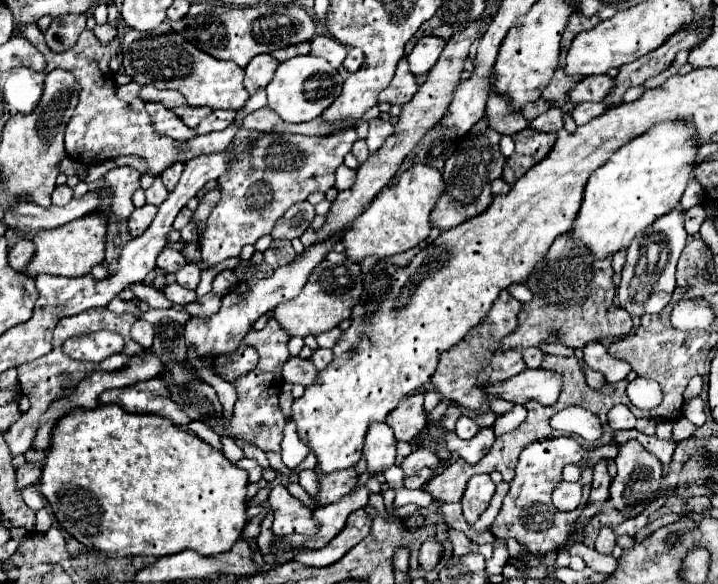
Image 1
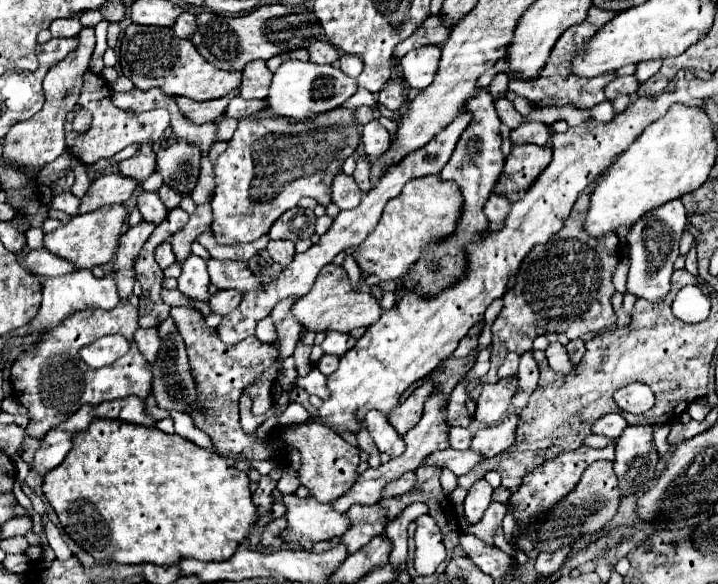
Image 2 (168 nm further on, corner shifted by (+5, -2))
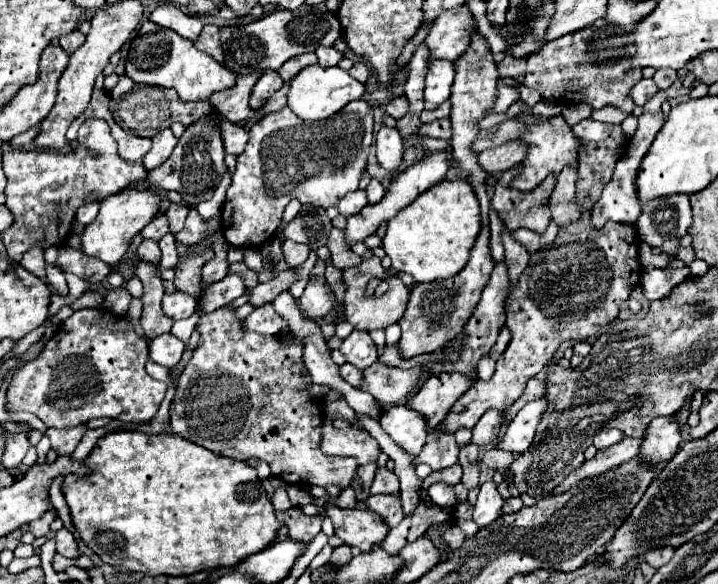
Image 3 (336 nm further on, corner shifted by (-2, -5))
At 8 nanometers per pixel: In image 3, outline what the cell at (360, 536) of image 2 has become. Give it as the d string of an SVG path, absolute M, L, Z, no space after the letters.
M379 494L379 496L369 496L365 500L365 506L379 514L381 520L389 526L389 528L395 528L401 520L403 520L403 514L401 514L401 500L399 498L393 498L393 496L385 496L385 494Z

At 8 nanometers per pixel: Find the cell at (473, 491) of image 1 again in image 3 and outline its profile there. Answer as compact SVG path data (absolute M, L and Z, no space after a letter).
M493 480L481 484L481 490L479 490L479 498L473 506L473 522L477 526L489 526L491 522L497 520L499 516L499 510L503 506L503 498L497 490L497 484Z

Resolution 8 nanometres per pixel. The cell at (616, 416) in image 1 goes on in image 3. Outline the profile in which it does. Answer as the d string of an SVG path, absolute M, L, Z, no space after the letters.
M601 430L599 434L593 436L593 446L599 448L599 450L609 448L609 446L621 442L623 438L625 438L625 434L621 430Z

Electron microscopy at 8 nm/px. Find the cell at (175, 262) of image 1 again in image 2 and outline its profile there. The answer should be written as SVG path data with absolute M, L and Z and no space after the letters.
M164 241L164 243L160 243L160 245L156 247L156 261L158 261L158 265L160 265L162 269L170 267L170 265L176 261L174 251L172 251L172 247L170 247L168 241Z

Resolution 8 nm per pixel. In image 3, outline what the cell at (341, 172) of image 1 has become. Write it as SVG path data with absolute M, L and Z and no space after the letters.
M353 190L345 198L341 198L337 208L339 208L339 214L353 216L353 214L359 214L365 204L367 204L367 194L363 190Z

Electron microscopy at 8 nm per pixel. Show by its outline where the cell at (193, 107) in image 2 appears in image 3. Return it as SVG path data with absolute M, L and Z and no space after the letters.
M247 74L247 76L237 76L237 84L229 94L213 94L211 104L213 108L229 122L241 124L253 116L253 110L249 108L249 94L253 84L257 82L261 74Z

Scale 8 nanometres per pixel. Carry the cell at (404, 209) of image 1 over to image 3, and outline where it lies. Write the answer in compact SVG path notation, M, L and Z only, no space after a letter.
M441 180L441 184L431 186L415 202L399 210L395 218L387 222L387 232L383 236L381 248L391 258L391 268L395 272L405 272L415 278L415 282L433 282L453 278L469 260L469 250L481 230L479 202L473 194L473 188L465 180Z

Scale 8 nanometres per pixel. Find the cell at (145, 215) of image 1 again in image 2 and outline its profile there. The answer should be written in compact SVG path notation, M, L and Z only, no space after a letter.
M142 221L136 227L130 227L122 237L120 237L120 245L116 251L116 261L112 265L114 275L118 275L118 295L120 299L128 299L128 295L132 293L134 287L134 271L132 265L140 255L142 245L146 243L146 239L150 237L150 223Z

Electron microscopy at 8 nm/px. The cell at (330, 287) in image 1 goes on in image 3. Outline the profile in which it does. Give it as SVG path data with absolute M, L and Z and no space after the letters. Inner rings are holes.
M377 256L361 262L359 266L355 268L345 268L343 270L343 282L345 282L345 300L343 300L343 320L349 322L355 330L365 330L365 332L371 332L371 330L377 330L377 328L387 328L389 324L397 322L401 318L401 314L405 312L405 302L409 298L409 290L407 286L395 278L395 276L389 276L383 266L381 266L381 260ZM373 278L387 278L389 280L389 290L383 294L383 296L365 296L365 284Z

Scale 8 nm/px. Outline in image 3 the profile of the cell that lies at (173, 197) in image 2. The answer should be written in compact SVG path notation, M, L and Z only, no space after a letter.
M169 204L169 208L167 208L165 214L169 218L169 226L171 226L173 234L183 228L187 212L189 212L189 206L185 206L185 204Z

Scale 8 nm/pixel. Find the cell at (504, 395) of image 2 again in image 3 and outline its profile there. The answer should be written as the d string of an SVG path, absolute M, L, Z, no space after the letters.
M487 410L477 426L473 428L473 442L475 444L489 444L493 442L501 432L501 412L499 410Z

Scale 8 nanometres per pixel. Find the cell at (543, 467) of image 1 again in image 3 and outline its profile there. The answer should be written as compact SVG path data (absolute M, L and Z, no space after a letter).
M623 438L619 444L599 450L591 460L585 460L579 468L575 468L571 474L567 474L567 478L559 486L555 486L551 494L563 494L565 490L569 490L569 486L575 486L577 482L581 482L585 478L599 476L613 466L629 462L633 456L639 454L639 442L641 440L635 440L635 438Z

